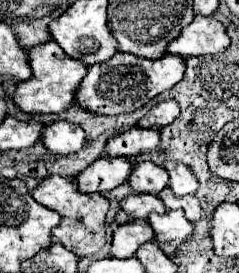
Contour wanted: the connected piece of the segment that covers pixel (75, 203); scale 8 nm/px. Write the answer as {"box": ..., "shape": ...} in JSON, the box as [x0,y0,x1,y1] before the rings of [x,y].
{"box":[32,175,110,257],"shape":[[[52,175],[50,179],[44,179],[34,191],[32,197],[48,207],[60,213],[62,223],[52,231],[52,237],[58,239],[64,247],[74,251],[78,257],[90,257],[96,255],[106,245],[106,213],[110,207],[110,201],[100,193],[80,193],[76,183],[72,179],[62,179],[60,175]]]}

